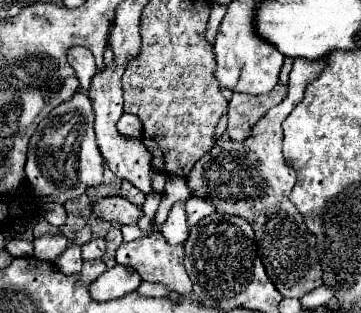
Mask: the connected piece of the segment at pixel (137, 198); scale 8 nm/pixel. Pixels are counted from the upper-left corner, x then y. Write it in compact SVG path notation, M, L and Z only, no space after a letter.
M126 180L122 182L122 192L120 192L120 196L126 198L126 200L130 200L130 202L136 204L136 206L142 206L142 204L144 204L144 194L142 194L138 188L134 188L132 184L128 184Z

